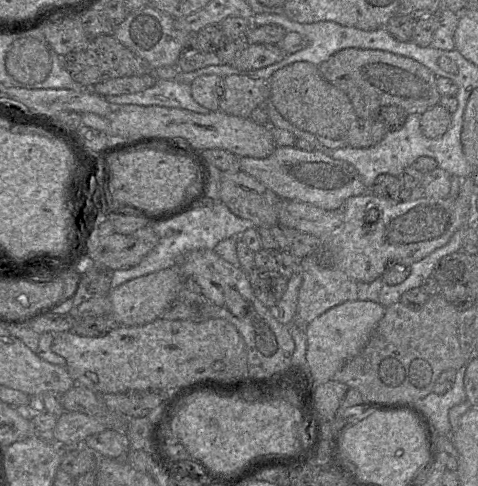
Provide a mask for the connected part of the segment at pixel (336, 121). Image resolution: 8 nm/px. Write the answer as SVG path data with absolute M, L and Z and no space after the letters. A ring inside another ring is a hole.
M297 61L275 71L269 80L270 100L279 113L297 128L332 139L346 139L350 126L358 118L348 96L325 80L318 66L307 62Z

